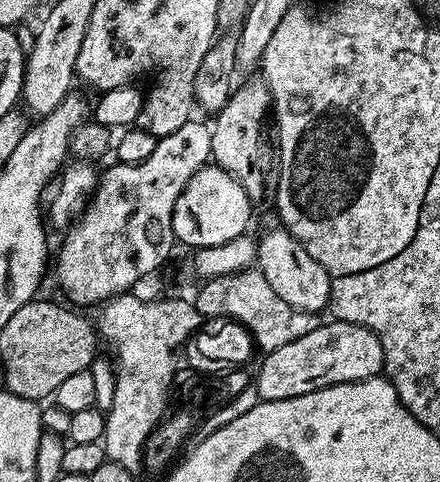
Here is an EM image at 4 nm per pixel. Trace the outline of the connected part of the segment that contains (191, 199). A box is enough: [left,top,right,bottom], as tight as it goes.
[173,165,250,249]

